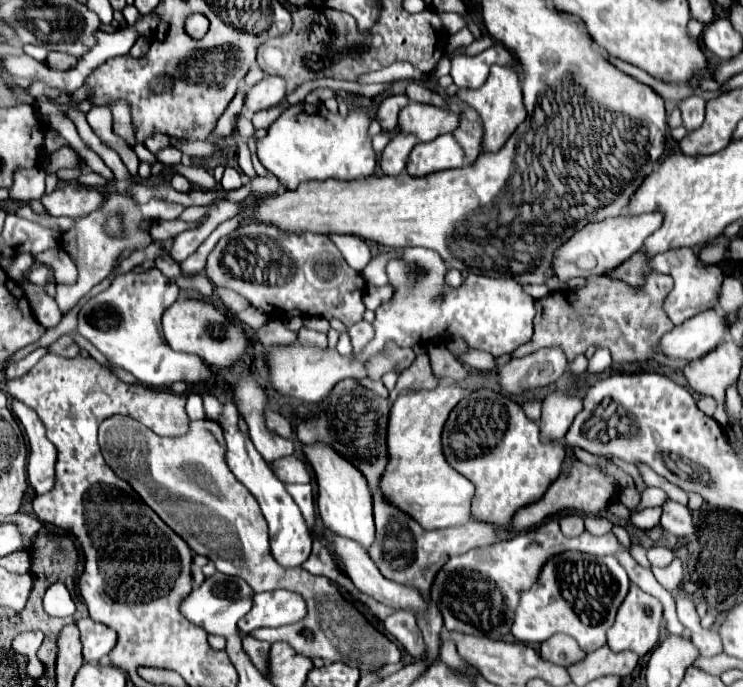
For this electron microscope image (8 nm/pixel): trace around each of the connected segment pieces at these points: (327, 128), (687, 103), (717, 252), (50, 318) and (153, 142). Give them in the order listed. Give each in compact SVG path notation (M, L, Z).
M295 104L281 112L281 116L267 128L267 136L257 140L257 154L261 164L273 172L289 190L295 190L305 180L355 180L371 176L377 168L377 158L367 138L371 118L353 110L343 120L339 114L319 110L311 104Z
M689 96L679 104L683 126L687 132L697 130L705 118L705 100L699 96Z
M715 238L711 244L707 244L707 246L699 252L699 258L701 258L705 264L719 264L719 262L725 258L725 248L727 248L727 242L721 240L721 238Z
M37 294L37 296L31 296L29 302L33 306L33 312L35 312L37 320L45 328L52 328L61 321L62 312L54 298L46 294Z
M158 133L149 137L144 142L144 145L146 146L146 148L154 154L160 149L169 146L169 144L170 144L169 137L161 133Z

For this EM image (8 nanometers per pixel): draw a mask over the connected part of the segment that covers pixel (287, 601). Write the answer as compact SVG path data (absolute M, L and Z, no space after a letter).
M273 590L261 592L253 598L253 608L247 616L241 618L239 628L245 634L251 634L257 628L265 626L285 626L303 620L307 614L307 604L301 594L291 590Z

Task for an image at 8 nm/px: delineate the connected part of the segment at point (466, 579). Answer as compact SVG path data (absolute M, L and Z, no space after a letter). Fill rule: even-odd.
M551 518L551 520L543 522L541 526L529 530L529 532L521 532L521 534L513 536L511 540L495 542L495 544L483 546L483 548L473 548L463 556L453 556L439 570L437 580L433 582L433 588L431 588L431 598L443 614L445 628L465 632L465 634L475 634L475 636L485 634L489 638L501 640L503 636L507 636L511 632L515 608L519 604L519 594L529 590L537 582L541 568L545 566L545 562L549 558L553 558L555 554L561 554L565 550L587 552L587 554L593 554L593 556L613 554L619 560L619 564L627 570L629 580L633 584L637 584L641 590L645 590L645 592L649 592L649 594L653 594L655 598L661 600L663 610L665 610L663 620L665 620L667 630L673 632L673 634L683 632L683 625L675 614L673 596L655 580L651 570L639 566L633 560L633 556L627 552L625 546L621 546L621 542L617 540L617 536L613 532L607 532L603 536L593 536L585 530L581 536L567 538L559 530L557 518Z

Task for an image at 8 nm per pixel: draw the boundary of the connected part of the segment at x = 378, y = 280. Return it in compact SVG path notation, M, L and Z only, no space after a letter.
M387 252L387 254L381 254L381 256L373 258L373 260L365 266L363 276L365 276L367 284L383 286L383 284L387 284L387 282L389 282L387 272L385 272L385 266L387 266L387 262L389 262L391 258L401 258L401 254L399 254L399 252Z

